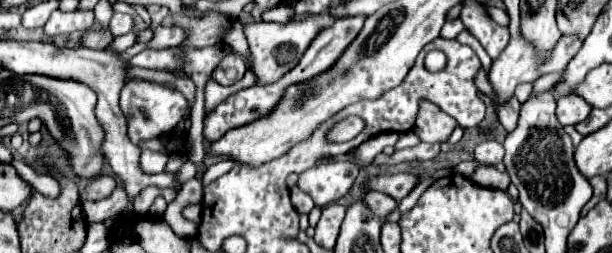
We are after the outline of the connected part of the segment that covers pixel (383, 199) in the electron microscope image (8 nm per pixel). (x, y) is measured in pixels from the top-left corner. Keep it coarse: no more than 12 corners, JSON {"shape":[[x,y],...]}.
{"shape":[[366,192],[368,210],[382,220],[398,206],[382,192]]}

